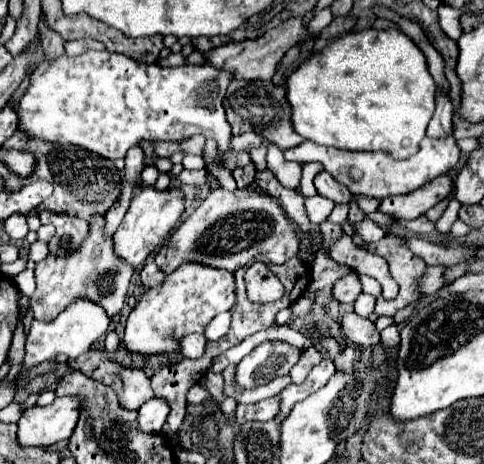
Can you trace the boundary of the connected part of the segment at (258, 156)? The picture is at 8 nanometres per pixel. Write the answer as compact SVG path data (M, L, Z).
M267 143L261 145L261 147L250 149L250 156L258 171L265 170L267 168L266 155L267 155Z

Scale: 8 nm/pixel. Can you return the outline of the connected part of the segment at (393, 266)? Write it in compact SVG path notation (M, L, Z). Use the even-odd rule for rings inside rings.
M383 237L377 243L369 243L367 251L381 255L389 265L391 277L399 283L399 295L395 297L395 301L387 301L383 297L377 299L375 313L379 317L395 315L399 309L407 307L409 303L415 303L421 297L421 293L417 289L417 279L425 273L425 263L415 253L411 253L401 243L401 239Z

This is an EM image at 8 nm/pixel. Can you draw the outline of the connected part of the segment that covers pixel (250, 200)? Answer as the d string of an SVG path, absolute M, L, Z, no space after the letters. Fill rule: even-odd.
M217 187L191 213L191 217L187 221L183 221L183 225L177 231L173 231L169 243L163 245L155 253L155 263L167 275L173 273L185 261L193 261L193 263L201 263L201 265L209 265L209 267L217 267L217 269L225 269L225 271L237 271L239 267L253 263L257 257L265 257L267 261L271 261L275 265L283 265L285 261L295 257L297 249L299 249L299 237L291 231L289 223L291 223L291 219L281 209L281 205L277 203L275 197L271 197L267 193L255 193L251 189L237 189L235 193L231 193L227 189Z

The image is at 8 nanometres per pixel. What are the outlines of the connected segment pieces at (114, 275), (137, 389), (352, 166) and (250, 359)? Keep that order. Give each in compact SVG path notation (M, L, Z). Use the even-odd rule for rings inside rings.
M95 215L89 221L89 235L79 249L67 255L49 255L47 259L37 263L35 267L37 289L31 297L31 311L35 319L53 321L75 299L89 299L97 303L99 307L105 309L107 317L113 317L123 309L129 281L135 269L123 263L123 259L113 251L113 239L103 237L103 229L105 229L105 217Z
M91 347L85 355L81 355L77 359L69 359L67 365L71 369L79 369L93 381L99 381L99 383L111 387L117 393L119 405L129 411L139 409L145 401L149 401L153 397L149 379L143 371L125 369L119 363L109 361L107 353L103 353L99 349Z
M453 135L441 137L441 139L431 139L425 137L421 143L421 149L417 155L409 159L393 159L385 151L341 151L341 149L329 149L323 145L315 145L311 141L303 141L299 147L285 151L283 153L287 161L305 163L305 161L317 161L323 165L325 171L329 171L339 183L343 183L353 195L367 195L367 197L377 197L385 199L389 195L405 195L421 185L429 183L431 179L449 173L457 161L459 161L459 147Z
M265 341L237 365L237 383L245 389L253 389L275 377L289 375L301 353L303 349L285 341Z

